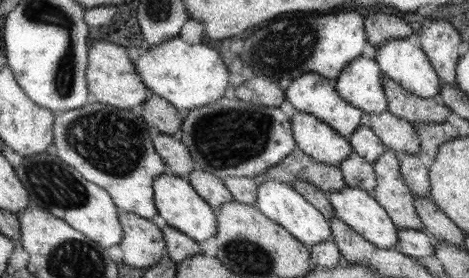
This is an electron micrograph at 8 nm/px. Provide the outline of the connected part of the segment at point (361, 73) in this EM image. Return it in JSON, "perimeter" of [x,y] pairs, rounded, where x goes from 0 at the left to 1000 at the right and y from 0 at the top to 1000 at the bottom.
{"perimeter":[[[755,212],[712,288],[721,338],[772,396],[780,421],[827,399],[819,263],[797,212]]]}

